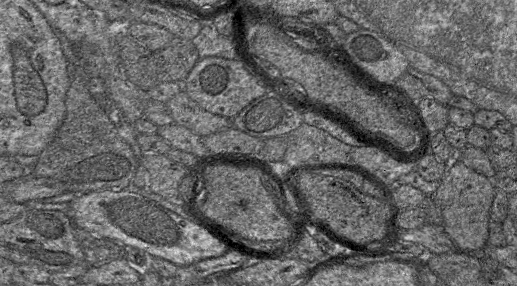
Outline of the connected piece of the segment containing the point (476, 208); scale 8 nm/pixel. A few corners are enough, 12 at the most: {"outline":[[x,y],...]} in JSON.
{"outline":[[458,158],[432,199],[459,251],[487,246],[495,185]]}

